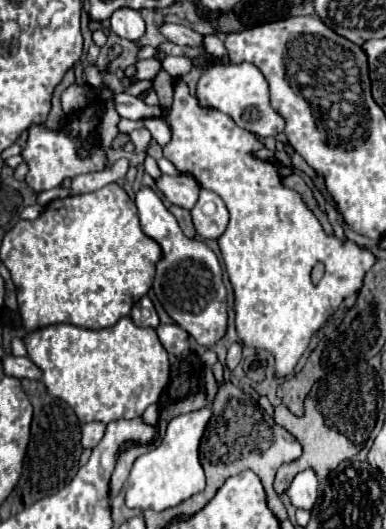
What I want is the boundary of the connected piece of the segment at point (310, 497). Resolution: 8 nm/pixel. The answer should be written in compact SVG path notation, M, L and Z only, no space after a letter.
M311 469L297 473L287 489L287 497L295 509L311 509L317 501L317 475Z

